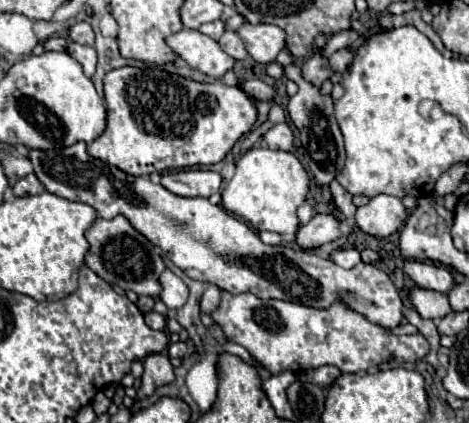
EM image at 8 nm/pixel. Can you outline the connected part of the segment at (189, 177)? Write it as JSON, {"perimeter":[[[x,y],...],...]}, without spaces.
{"perimeter":[[[182,169],[162,175],[162,185],[180,197],[210,197],[220,189],[222,175],[218,171]]]}

